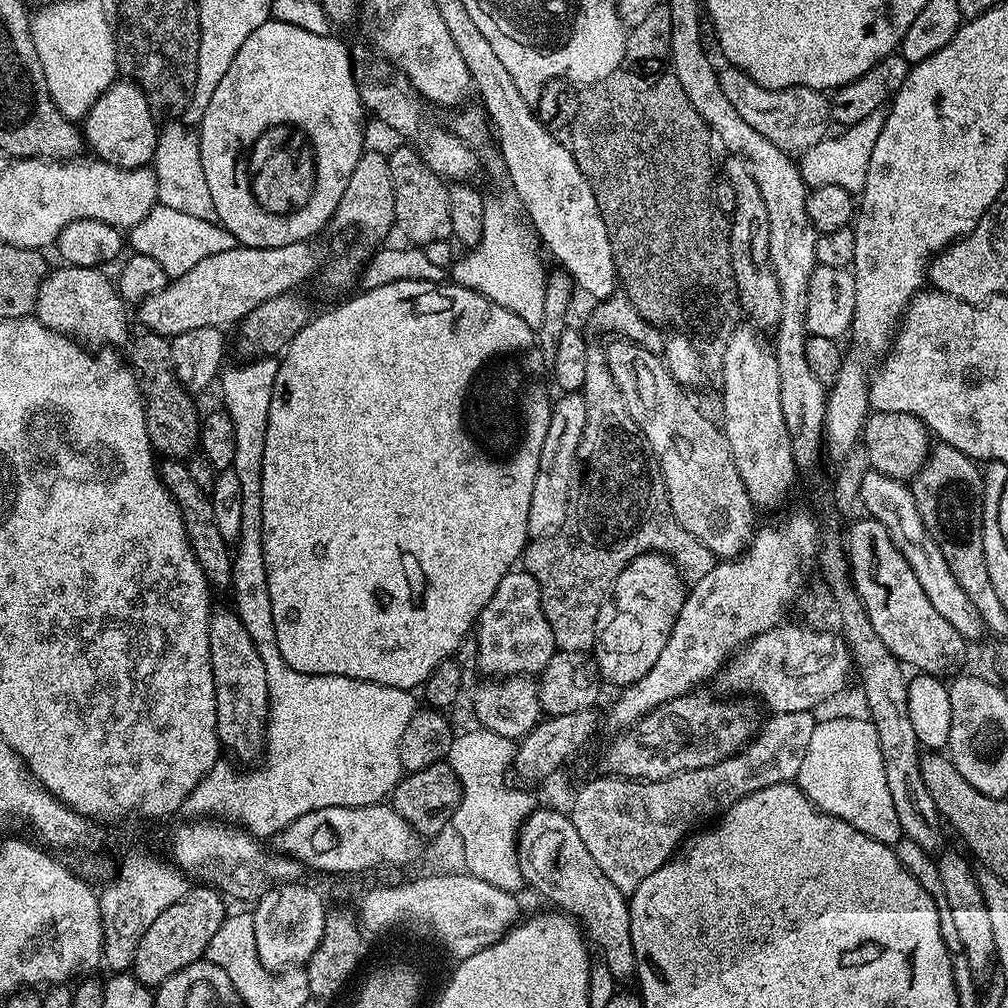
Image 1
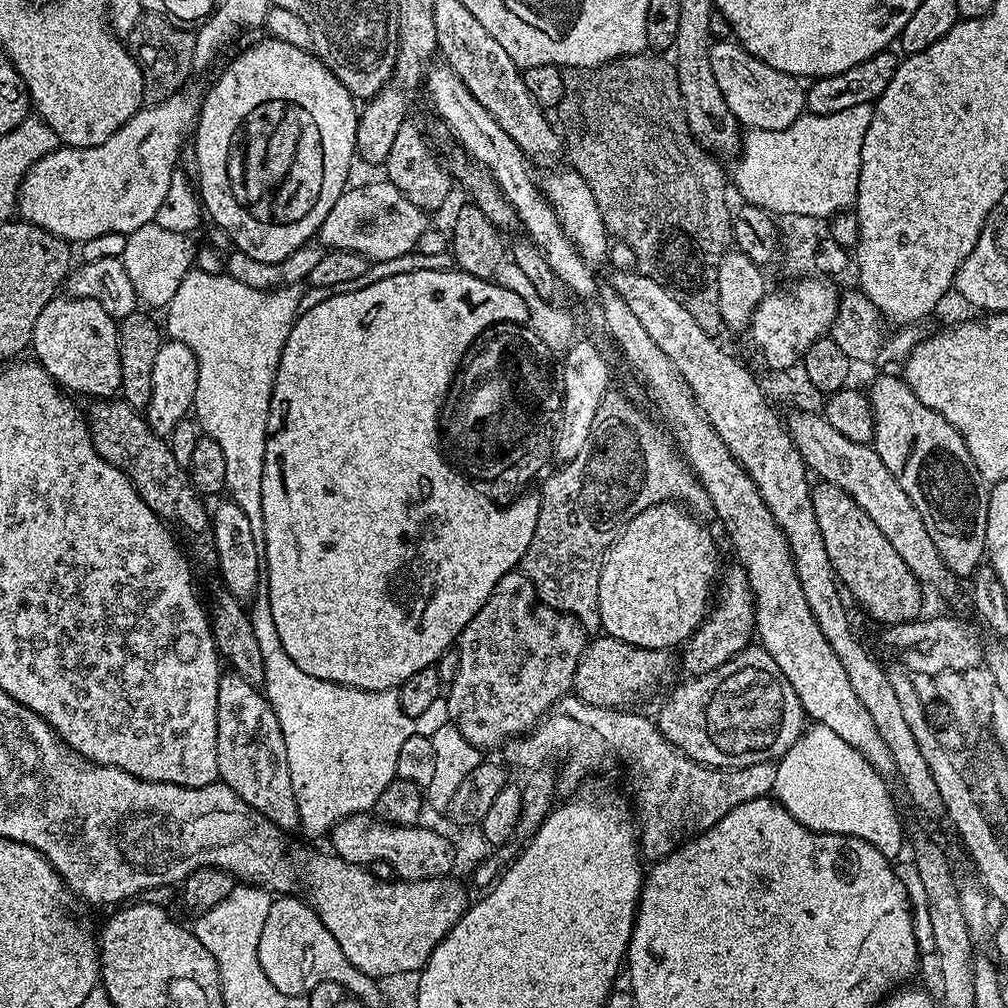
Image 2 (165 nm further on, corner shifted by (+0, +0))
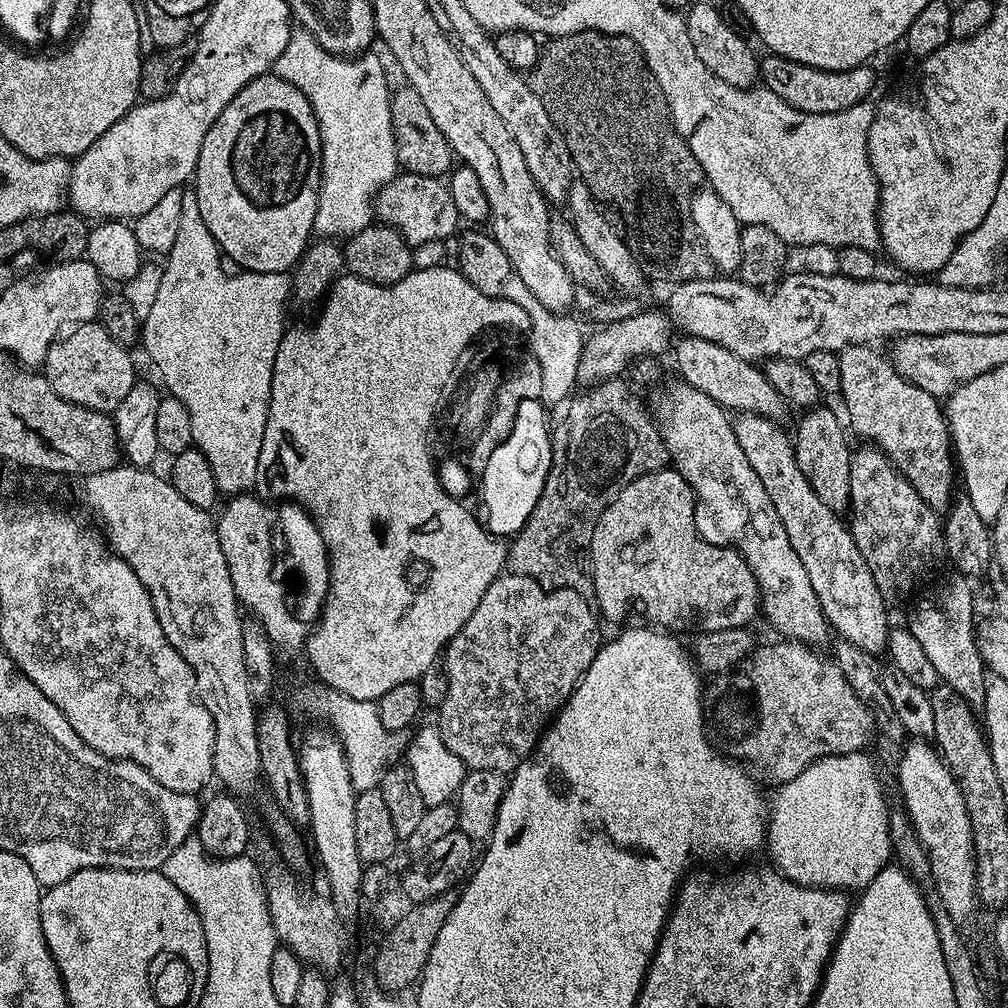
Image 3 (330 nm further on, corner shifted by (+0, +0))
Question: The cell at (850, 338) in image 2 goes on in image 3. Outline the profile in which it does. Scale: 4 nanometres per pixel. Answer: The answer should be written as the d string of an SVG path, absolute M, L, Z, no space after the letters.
M906 334L893 341L892 365L911 384L937 398L949 395L959 384L984 374L984 334Z

